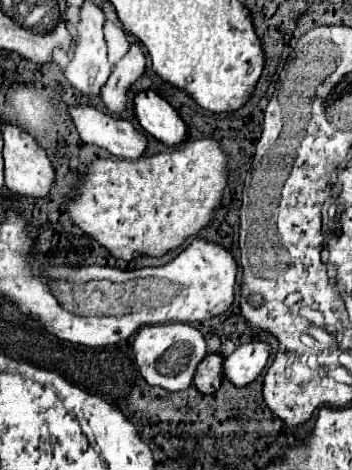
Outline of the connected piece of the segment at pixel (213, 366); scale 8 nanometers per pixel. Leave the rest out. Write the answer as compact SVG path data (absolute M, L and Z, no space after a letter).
M209 354L205 360L197 366L193 384L201 394L213 394L221 386L221 368L223 368L223 358L219 354Z

